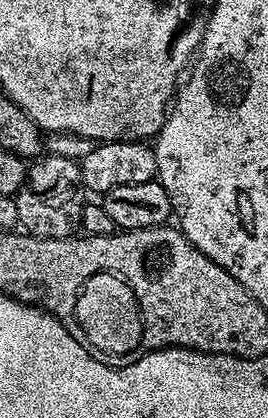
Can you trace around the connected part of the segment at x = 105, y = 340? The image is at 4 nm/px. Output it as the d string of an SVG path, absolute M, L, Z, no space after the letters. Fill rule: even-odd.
M101 272L82 286L75 300L75 315L82 336L96 351L123 355L142 344L143 321L138 298L131 286L118 274Z

